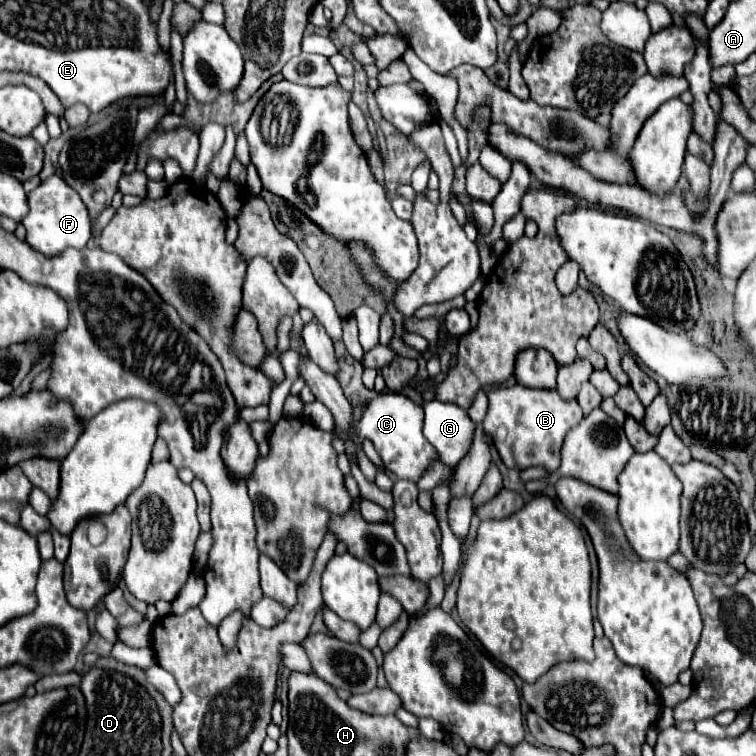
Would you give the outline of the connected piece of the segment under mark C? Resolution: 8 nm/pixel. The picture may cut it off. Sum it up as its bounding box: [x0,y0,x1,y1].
[359,392,439,482]

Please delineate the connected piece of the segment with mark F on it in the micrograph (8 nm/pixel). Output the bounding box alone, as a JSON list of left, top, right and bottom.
[23,176,91,256]

